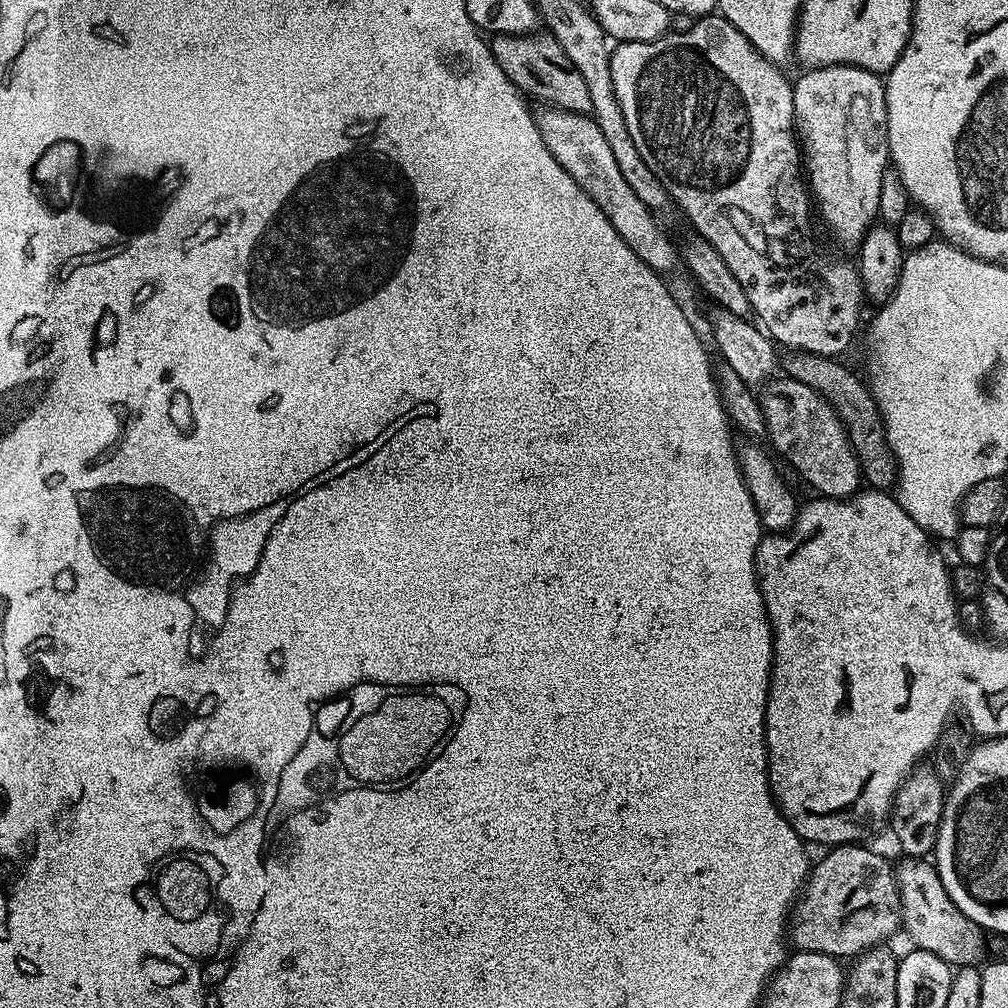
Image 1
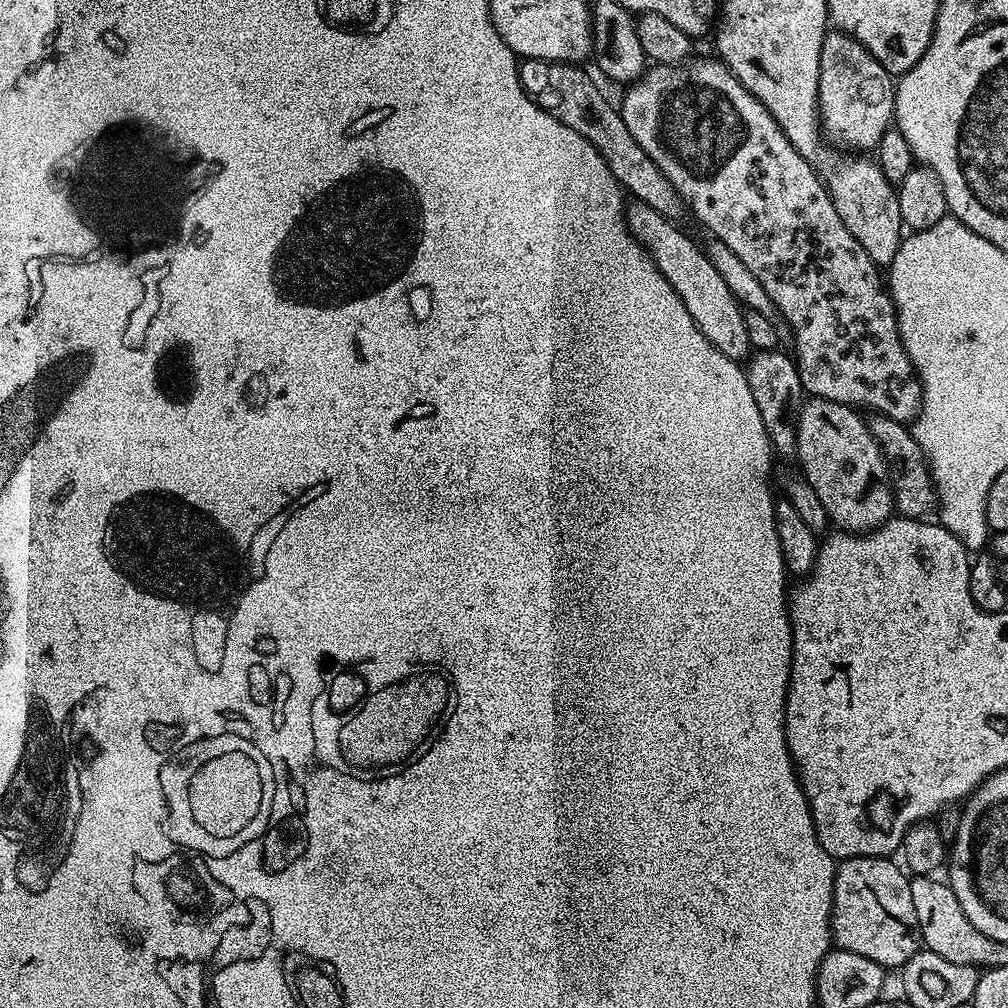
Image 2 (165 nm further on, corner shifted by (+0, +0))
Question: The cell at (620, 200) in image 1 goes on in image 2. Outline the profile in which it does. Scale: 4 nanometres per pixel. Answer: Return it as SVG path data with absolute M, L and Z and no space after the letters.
M635 205L628 221L632 235L648 249L652 260L683 300L683 305L702 330L703 336L722 354L733 358L747 357L752 350L749 342L747 315L722 274L711 265L707 253L679 228L673 220L658 214L652 207Z

